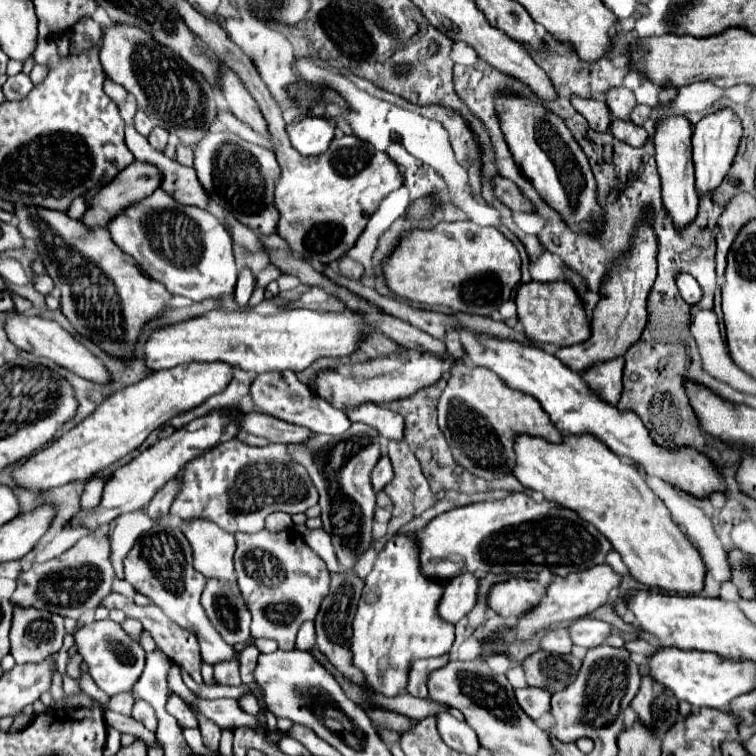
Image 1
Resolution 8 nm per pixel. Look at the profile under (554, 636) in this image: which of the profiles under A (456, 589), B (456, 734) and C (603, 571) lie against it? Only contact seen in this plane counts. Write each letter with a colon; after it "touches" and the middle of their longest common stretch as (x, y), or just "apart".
A: apart
B: apart
C: touches (553, 626)

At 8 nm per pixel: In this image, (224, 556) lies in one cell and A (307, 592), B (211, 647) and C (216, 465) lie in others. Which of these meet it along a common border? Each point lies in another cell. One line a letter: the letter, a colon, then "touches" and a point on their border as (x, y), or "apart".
A: touches (233, 558)
B: touches (192, 556)
C: touches (213, 522)

